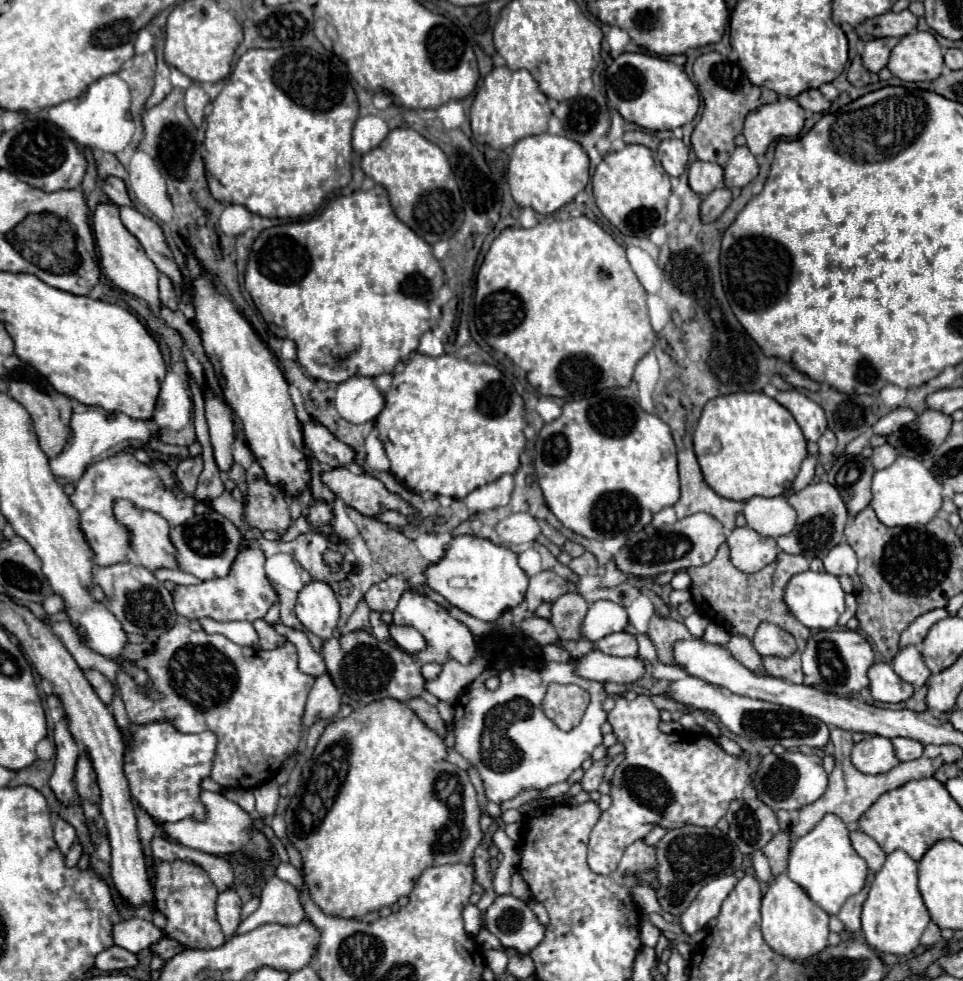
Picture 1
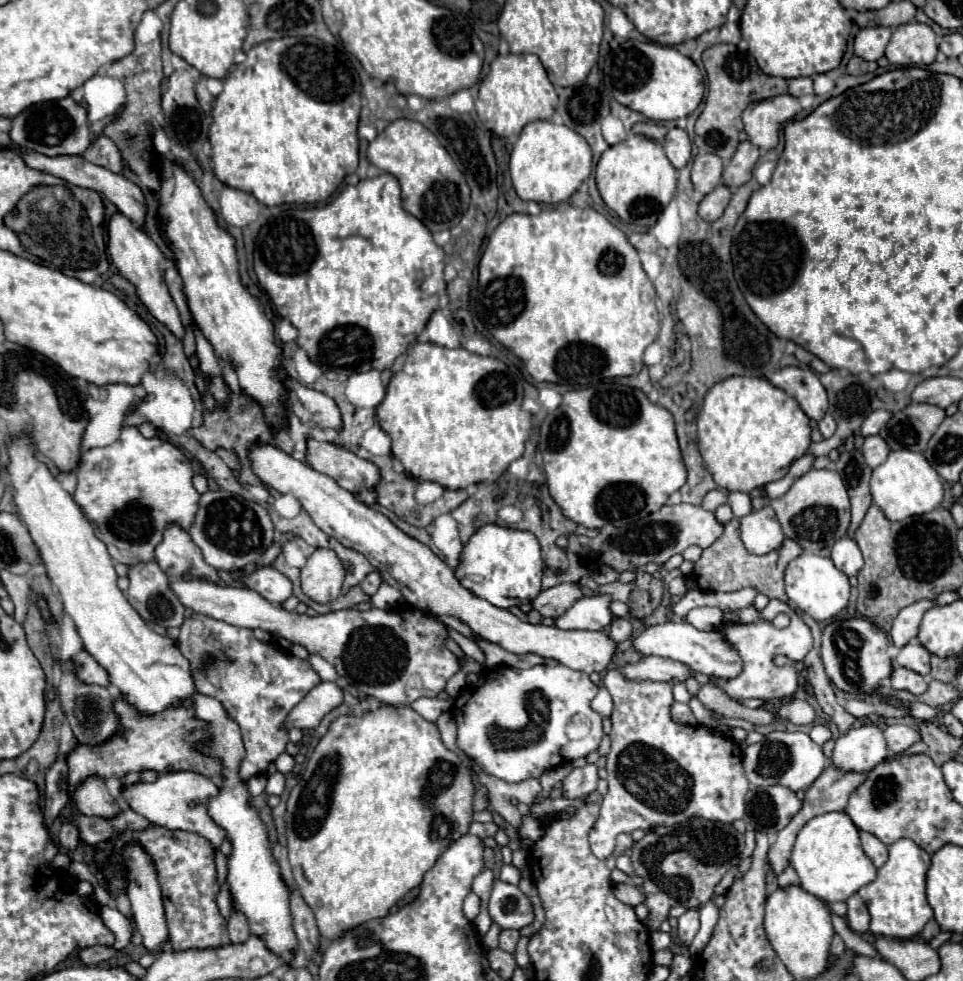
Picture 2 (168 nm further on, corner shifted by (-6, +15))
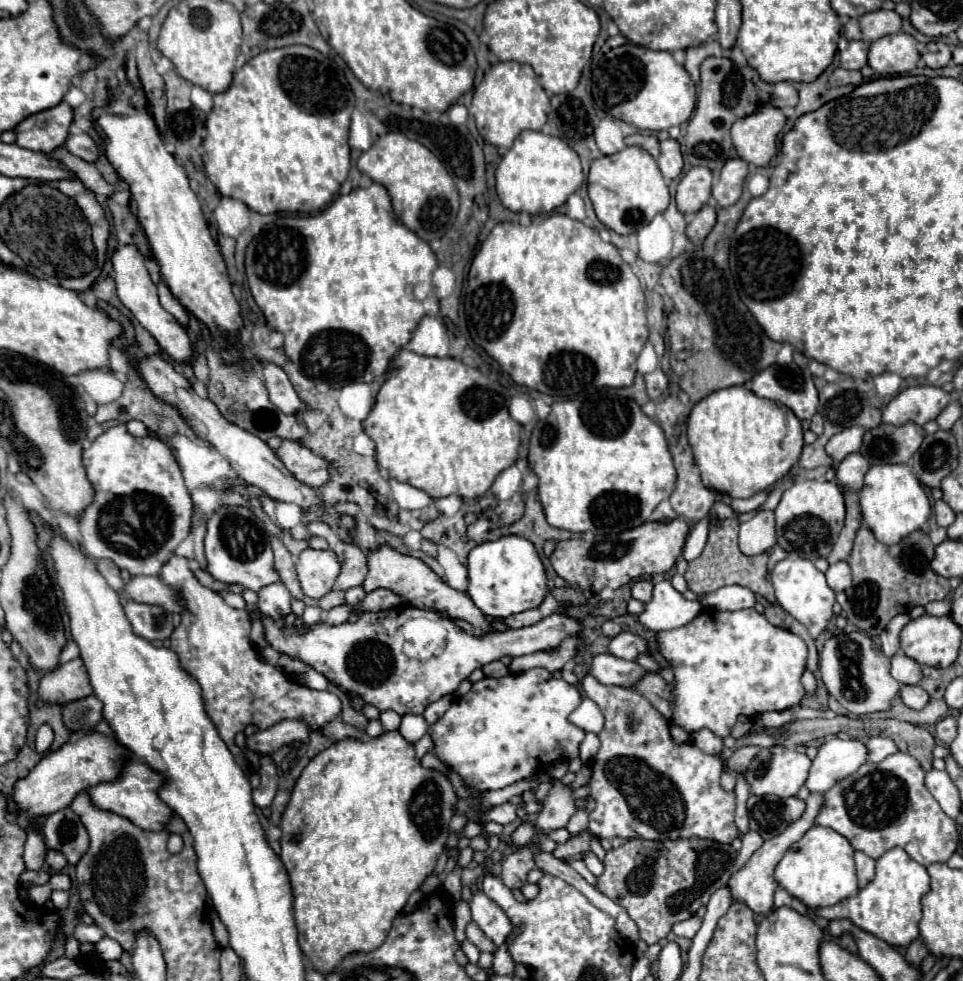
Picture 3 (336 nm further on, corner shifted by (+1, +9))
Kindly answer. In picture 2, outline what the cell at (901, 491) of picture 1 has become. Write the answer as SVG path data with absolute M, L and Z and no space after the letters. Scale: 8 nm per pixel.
M898 449L888 455L888 459L878 465L870 479L870 493L874 503L884 511L890 521L902 521L906 517L924 515L936 509L944 497L944 481L934 473L934 467L926 461L922 453L910 449Z

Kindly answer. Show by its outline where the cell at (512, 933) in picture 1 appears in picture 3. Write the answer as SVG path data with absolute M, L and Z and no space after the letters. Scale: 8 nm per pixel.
M477 891L471 899L471 915L473 921L481 927L485 937L495 943L495 947L501 947L511 933L511 921L503 913L499 905L495 905L483 891Z

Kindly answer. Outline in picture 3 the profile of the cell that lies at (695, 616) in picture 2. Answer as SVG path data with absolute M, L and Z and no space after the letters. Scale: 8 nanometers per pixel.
M669 581L655 583L653 597L643 603L643 611L639 613L639 623L651 627L651 631L667 631L677 629L689 623L693 617L701 613L699 601L687 601L683 594L673 588Z

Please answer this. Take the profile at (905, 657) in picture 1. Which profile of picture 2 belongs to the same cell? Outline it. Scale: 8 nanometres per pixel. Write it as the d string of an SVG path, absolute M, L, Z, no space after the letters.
M910 641L908 645L904 645L900 649L896 661L898 661L898 665L912 669L924 677L930 673L930 653L918 641Z

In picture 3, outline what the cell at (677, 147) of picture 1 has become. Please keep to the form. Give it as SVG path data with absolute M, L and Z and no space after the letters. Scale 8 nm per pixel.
M675 139L661 141L661 155L657 157L657 165L659 165L659 169L661 169L661 173L663 173L663 177L667 181L681 175L681 171L683 171L683 155L681 155L679 143Z

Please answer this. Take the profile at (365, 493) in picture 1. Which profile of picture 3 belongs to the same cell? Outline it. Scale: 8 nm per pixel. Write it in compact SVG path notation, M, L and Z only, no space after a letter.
M283 441L275 455L297 481L309 487L321 487L329 479L329 463L297 441Z

